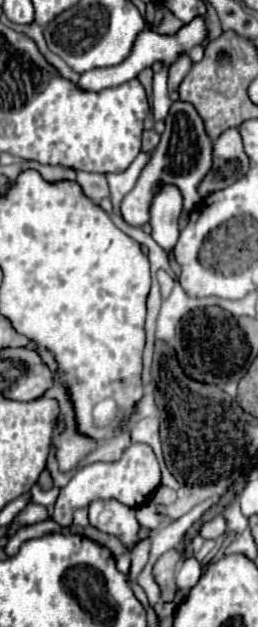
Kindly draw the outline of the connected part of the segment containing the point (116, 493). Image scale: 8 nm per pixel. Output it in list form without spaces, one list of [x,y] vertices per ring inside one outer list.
[[[130,445],[118,463],[92,463],[80,469],[66,487],[60,489],[60,495],[54,503],[52,519],[60,527],[72,525],[72,515],[80,507],[88,507],[96,499],[118,499],[124,505],[142,505],[160,485],[160,467],[154,457],[154,451],[148,445]]]

